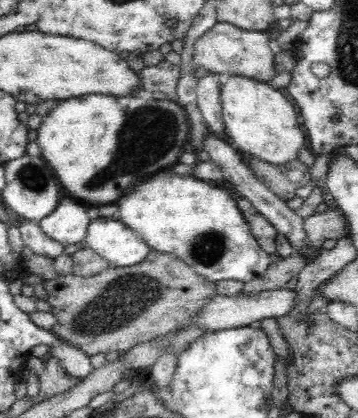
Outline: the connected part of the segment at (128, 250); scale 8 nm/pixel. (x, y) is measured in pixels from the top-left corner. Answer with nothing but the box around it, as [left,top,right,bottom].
[84,216,150,267]

